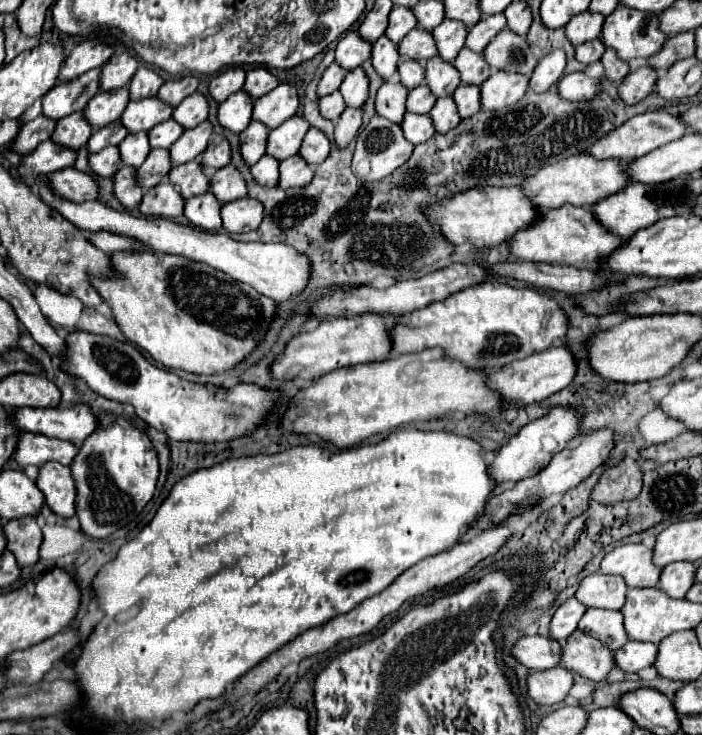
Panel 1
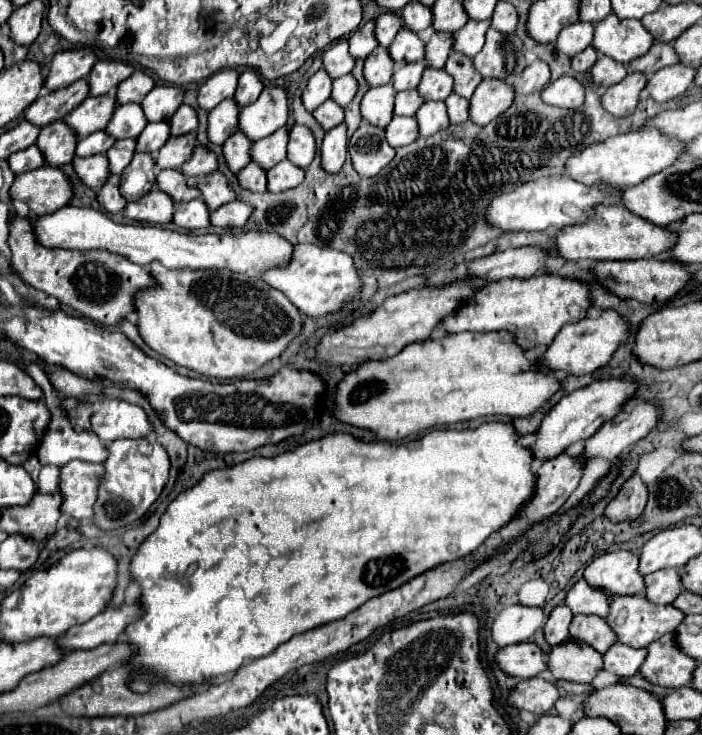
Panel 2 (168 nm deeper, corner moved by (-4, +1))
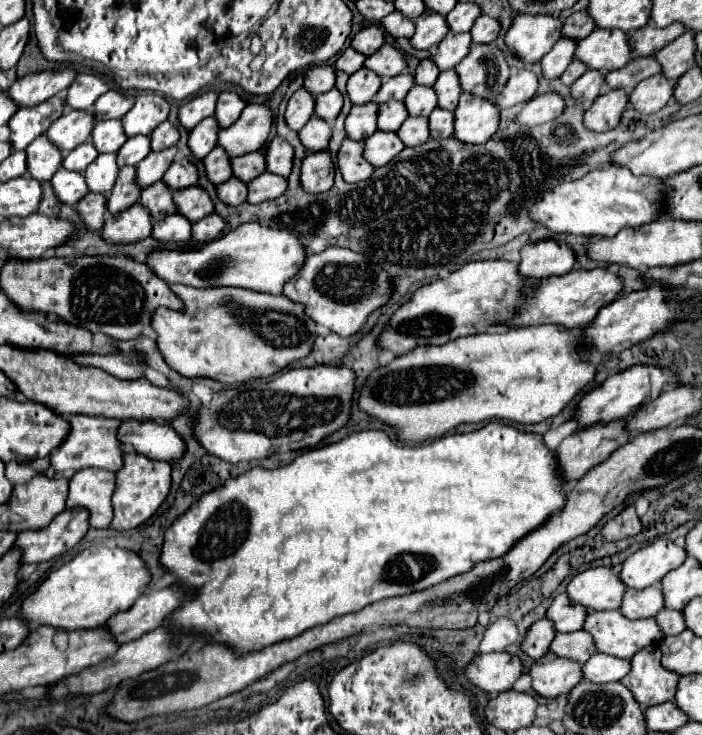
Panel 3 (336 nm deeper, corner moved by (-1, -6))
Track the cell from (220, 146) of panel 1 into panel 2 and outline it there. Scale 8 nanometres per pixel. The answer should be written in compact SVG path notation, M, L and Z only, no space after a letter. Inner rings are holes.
M197 145L193 149L193 155L189 159L189 163L185 161L185 165L181 165L181 173L185 177L197 177L197 175L209 175L217 169L217 157L211 149Z

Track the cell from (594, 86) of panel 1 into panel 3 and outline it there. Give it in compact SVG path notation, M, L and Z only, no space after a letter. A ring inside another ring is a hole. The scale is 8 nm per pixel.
M548 92L542 96L534 96L530 102L526 102L522 112L518 114L518 122L530 126L544 124L558 118L564 110L566 110L564 98L558 92Z

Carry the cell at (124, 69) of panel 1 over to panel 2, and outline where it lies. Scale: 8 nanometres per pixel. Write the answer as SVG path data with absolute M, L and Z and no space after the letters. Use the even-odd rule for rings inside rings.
M99 61L93 65L89 73L89 95L101 97L101 95L113 95L117 91L117 85L127 79L133 73L133 67L117 61Z

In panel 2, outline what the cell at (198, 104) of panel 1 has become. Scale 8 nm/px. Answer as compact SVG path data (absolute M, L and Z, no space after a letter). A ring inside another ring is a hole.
M181 105L177 109L177 113L169 119L169 127L171 127L171 137L179 137L185 133L191 133L197 129L197 113L193 107L189 105Z

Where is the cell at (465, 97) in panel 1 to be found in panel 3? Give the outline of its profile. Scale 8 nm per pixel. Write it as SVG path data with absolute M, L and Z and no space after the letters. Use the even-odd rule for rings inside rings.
M436 108L430 114L430 136L432 138L450 138L454 134L454 114L442 108Z

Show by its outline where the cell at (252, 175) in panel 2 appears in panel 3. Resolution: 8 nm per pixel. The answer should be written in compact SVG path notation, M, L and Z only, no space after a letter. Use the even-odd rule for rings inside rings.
M236 176L218 186L218 198L224 200L226 204L244 204L246 196L248 196L248 186Z

